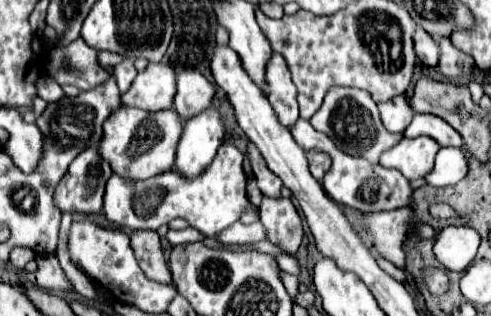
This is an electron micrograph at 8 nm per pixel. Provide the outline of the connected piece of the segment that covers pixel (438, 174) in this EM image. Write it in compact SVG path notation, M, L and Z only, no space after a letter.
M441 148L435 158L435 166L425 174L427 184L431 186L451 186L457 184L467 174L467 164L459 148Z

